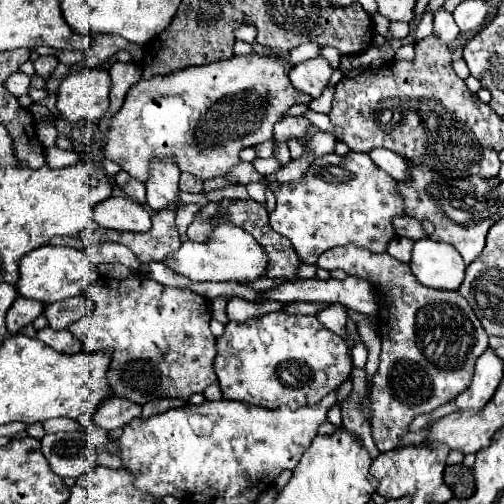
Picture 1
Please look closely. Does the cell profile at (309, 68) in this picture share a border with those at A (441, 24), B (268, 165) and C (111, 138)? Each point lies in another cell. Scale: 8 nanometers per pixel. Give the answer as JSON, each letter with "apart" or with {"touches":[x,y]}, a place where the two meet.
{"A":"apart","B":"apart","C":{"touches":[296,89]}}

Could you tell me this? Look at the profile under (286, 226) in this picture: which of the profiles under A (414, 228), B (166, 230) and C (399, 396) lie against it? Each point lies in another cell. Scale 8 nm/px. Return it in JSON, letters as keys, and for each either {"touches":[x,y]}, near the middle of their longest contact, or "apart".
{"A":{"touches":[393,224]},"B":"apart","C":{"touches":[353,245]}}

